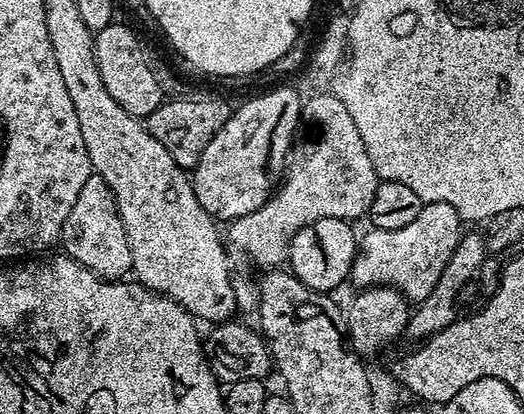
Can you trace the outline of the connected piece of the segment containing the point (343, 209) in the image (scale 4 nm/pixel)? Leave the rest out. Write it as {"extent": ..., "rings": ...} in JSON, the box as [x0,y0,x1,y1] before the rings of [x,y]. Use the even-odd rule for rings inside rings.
{"extent":[229,93,378,268],"rings":[[[311,93],[302,104],[301,125],[314,127],[303,142],[301,139],[291,149],[282,181],[273,197],[256,208],[256,212],[248,212],[248,216],[229,223],[229,245],[243,250],[261,268],[278,268],[287,261],[290,241],[300,228],[313,226],[316,220],[325,218],[355,220],[361,214],[362,217],[369,215],[372,196],[376,196],[378,173],[372,168],[360,132],[337,93]]]}

